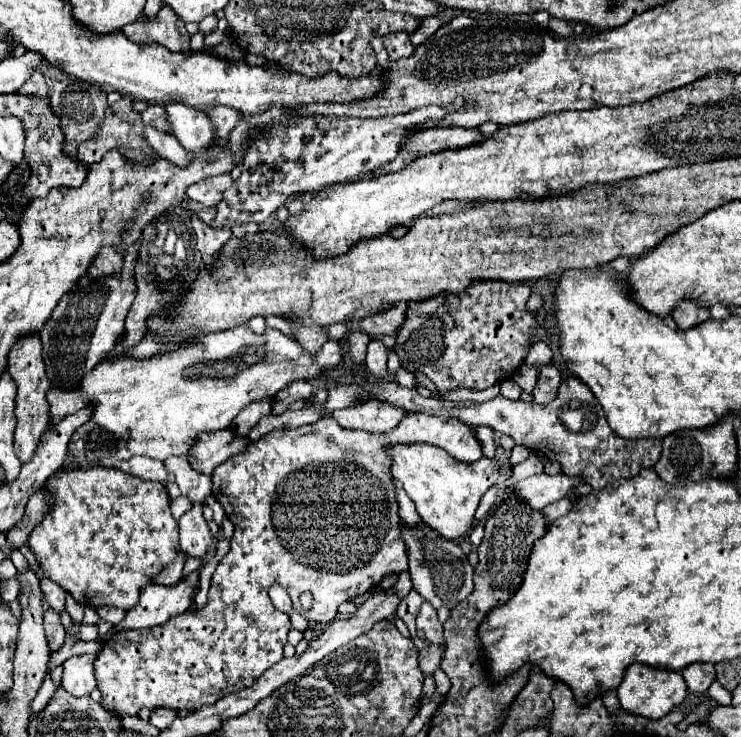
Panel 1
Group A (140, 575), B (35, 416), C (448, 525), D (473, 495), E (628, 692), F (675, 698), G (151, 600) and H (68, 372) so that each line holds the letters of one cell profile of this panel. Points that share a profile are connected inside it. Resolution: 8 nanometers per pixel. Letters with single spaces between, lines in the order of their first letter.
A
B
C D
E F
G
H

